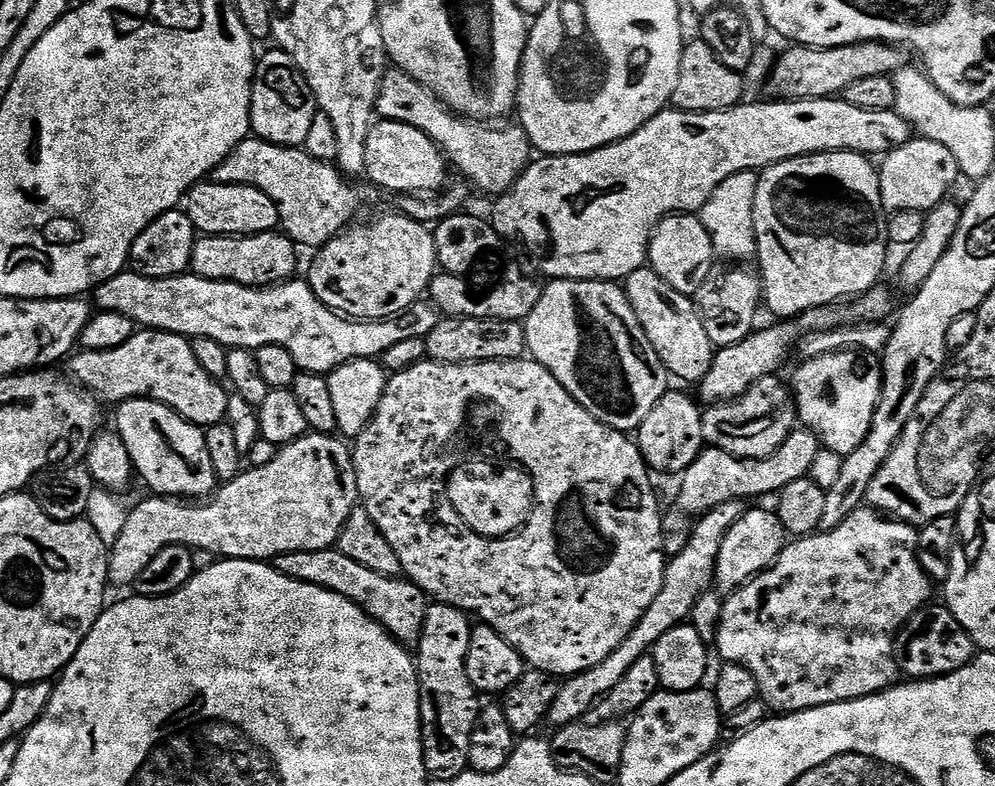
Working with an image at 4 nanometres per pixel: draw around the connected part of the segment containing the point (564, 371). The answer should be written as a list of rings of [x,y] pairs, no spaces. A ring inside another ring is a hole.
[[[549,279],[547,283],[543,285],[538,306],[523,321],[531,359],[546,366],[598,422],[625,434],[635,433],[646,422],[646,414],[670,391],[670,377],[650,338],[646,338],[646,330],[642,330],[642,322],[638,322],[638,314],[634,314],[623,287],[610,280]]]

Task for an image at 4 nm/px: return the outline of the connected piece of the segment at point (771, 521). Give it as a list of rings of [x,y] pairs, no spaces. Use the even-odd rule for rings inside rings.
[[[749,507],[742,514],[742,518],[738,518],[734,526],[730,526],[722,542],[722,550],[718,550],[715,591],[721,594],[731,594],[749,584],[753,578],[776,563],[785,543],[786,533],[775,511],[768,509],[767,512],[764,508]]]

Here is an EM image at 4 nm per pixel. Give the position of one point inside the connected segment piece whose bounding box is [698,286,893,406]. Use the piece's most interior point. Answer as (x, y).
(735, 368)

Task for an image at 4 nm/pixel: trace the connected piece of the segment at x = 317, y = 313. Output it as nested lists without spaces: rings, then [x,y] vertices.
[[[125,270],[99,284],[94,289],[94,304],[99,311],[126,314],[141,329],[153,328],[163,332],[173,332],[179,336],[205,336],[214,338],[226,349],[246,348],[255,350],[262,346],[282,346],[294,358],[300,372],[327,374],[351,360],[376,360],[386,354],[386,350],[399,346],[410,338],[427,340],[430,330],[438,326],[441,314],[435,304],[427,298],[414,301],[406,310],[385,320],[353,320],[333,308],[327,308],[314,294],[307,279],[293,278],[281,284],[271,284],[268,288],[251,288],[238,282],[207,280],[201,276],[185,274],[170,278],[146,278],[142,274]]]

